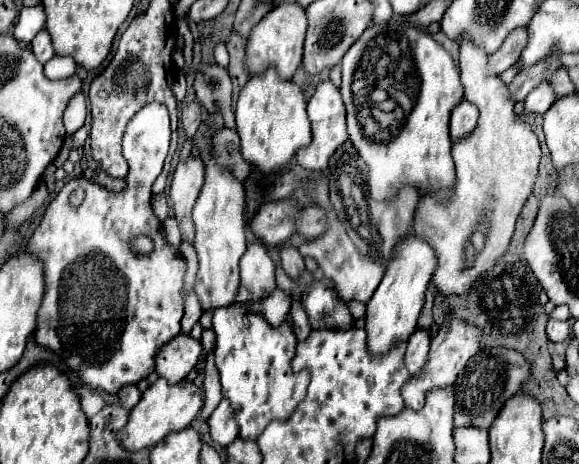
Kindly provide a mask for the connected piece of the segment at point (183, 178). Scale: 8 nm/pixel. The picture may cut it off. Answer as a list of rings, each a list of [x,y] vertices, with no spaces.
[[[190,154],[188,160],[176,166],[170,184],[170,200],[172,200],[174,216],[178,220],[182,238],[188,242],[194,240],[194,224],[190,214],[202,184],[204,184],[204,162],[200,156]]]

